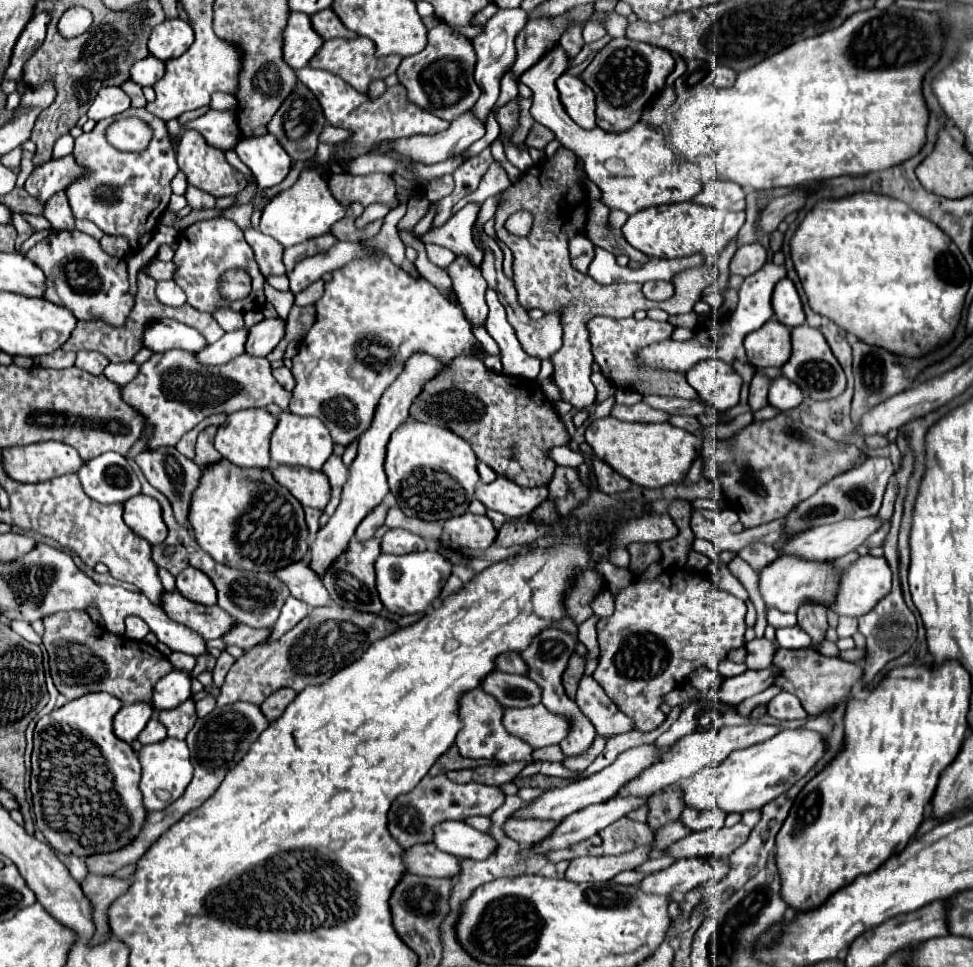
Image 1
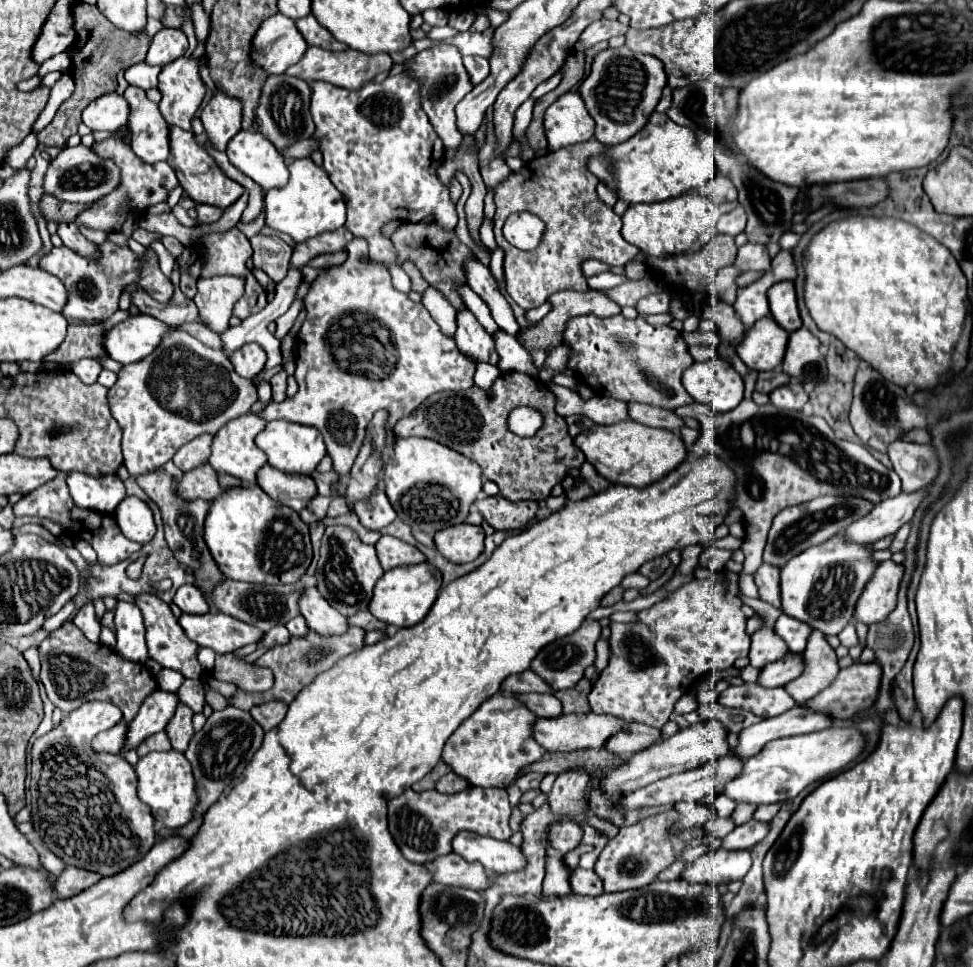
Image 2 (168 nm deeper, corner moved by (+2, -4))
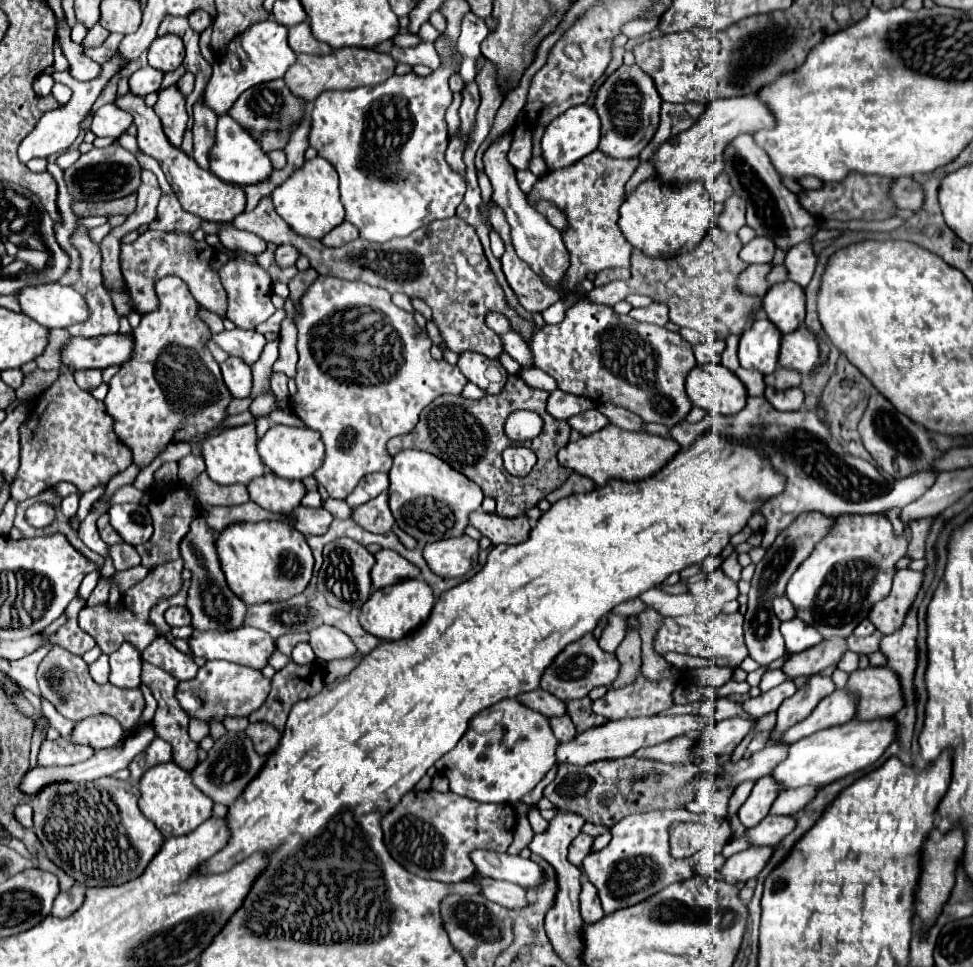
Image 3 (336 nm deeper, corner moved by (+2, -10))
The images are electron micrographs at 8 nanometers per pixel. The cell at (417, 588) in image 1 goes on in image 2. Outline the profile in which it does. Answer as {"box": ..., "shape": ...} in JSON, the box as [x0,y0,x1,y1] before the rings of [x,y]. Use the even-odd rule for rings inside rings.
{"box":[368,562,442,628],"shape":[[[422,562],[416,566],[398,566],[396,570],[384,572],[384,576],[376,582],[374,596],[370,600],[368,610],[384,624],[408,628],[424,620],[424,616],[428,614],[430,606],[438,596],[440,586],[442,586],[442,574],[428,562]]]}

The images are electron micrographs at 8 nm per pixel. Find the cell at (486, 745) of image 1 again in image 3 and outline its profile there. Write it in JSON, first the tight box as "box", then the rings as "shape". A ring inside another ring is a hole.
{"box":[436,700,558,804],"shape":[[[500,700],[490,712],[502,710],[504,718],[488,734],[476,734],[472,726],[464,732],[458,744],[436,762],[436,770],[450,780],[450,790],[478,802],[508,802],[514,804],[528,794],[542,776],[556,764],[558,740],[550,722],[540,712],[522,706],[518,700]]]}

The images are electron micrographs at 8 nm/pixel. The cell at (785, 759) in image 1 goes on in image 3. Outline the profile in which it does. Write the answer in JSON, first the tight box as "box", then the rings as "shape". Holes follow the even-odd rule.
{"box":[770,718,896,790],"shape":[[[854,718],[848,724],[842,724],[838,728],[826,728],[794,742],[788,748],[788,756],[772,770],[770,776],[780,784],[780,790],[830,784],[838,778],[844,778],[848,774],[854,774],[874,764],[882,756],[882,752],[890,746],[894,734],[896,734],[896,724],[892,720],[862,722]]]}

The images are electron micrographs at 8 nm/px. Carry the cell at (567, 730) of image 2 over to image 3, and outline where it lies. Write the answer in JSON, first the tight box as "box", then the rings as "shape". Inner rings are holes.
{"box":[556,716,712,766],"shape":[[[638,716],[638,718],[622,718],[622,720],[614,720],[614,722],[606,722],[602,726],[594,726],[588,728],[580,734],[576,734],[570,742],[562,742],[558,744],[556,756],[558,762],[566,762],[566,764],[576,764],[576,766],[586,766],[598,760],[614,760],[614,758],[624,758],[624,756],[632,756],[638,748],[644,746],[652,746],[682,734],[688,734],[692,730],[704,730],[708,728],[708,724],[712,724],[712,718],[702,718],[702,716]]]}

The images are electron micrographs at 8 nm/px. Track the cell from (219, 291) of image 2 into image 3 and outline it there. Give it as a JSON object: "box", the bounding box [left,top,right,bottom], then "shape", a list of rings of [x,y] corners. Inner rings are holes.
{"box":[120,230,228,318],"shape":[[[146,230],[144,234],[138,236],[138,240],[134,244],[122,244],[120,268],[122,268],[124,282],[132,292],[132,300],[136,300],[136,308],[140,308],[140,312],[156,310],[158,308],[158,296],[156,296],[156,290],[154,290],[156,280],[160,280],[168,274],[176,274],[188,284],[194,298],[206,310],[224,318],[226,308],[228,308],[228,296],[226,296],[224,286],[220,284],[218,274],[210,270],[208,262],[212,258],[212,254],[214,254],[214,250],[206,242],[196,242],[184,232]]]}

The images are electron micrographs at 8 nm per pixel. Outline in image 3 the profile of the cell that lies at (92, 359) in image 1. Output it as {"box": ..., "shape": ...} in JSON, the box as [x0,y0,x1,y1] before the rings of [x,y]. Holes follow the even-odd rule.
{"box":[74,370,102,390],"shape":[[[78,370],[74,372],[74,378],[76,378],[76,384],[82,388],[82,390],[94,390],[100,386],[102,382],[102,372],[100,370]]]}

